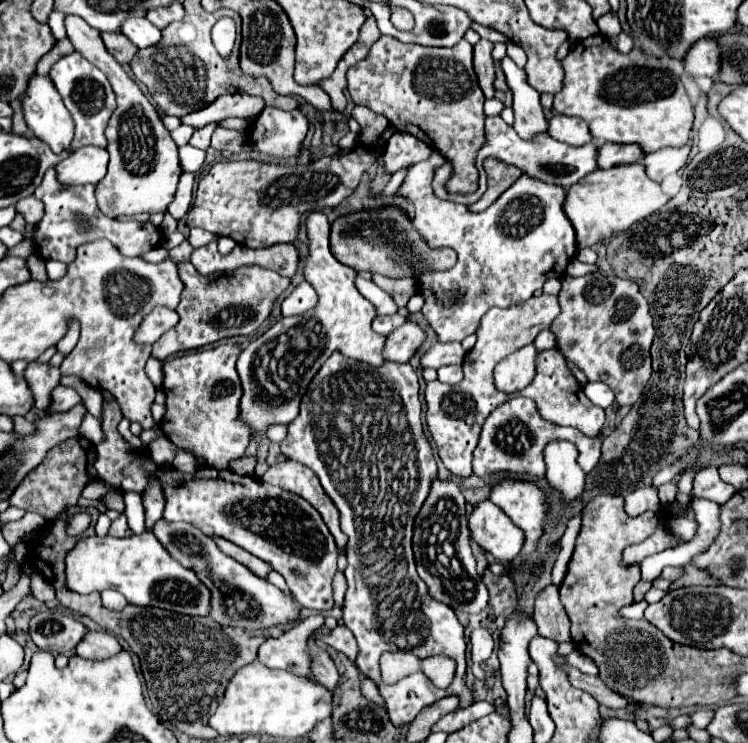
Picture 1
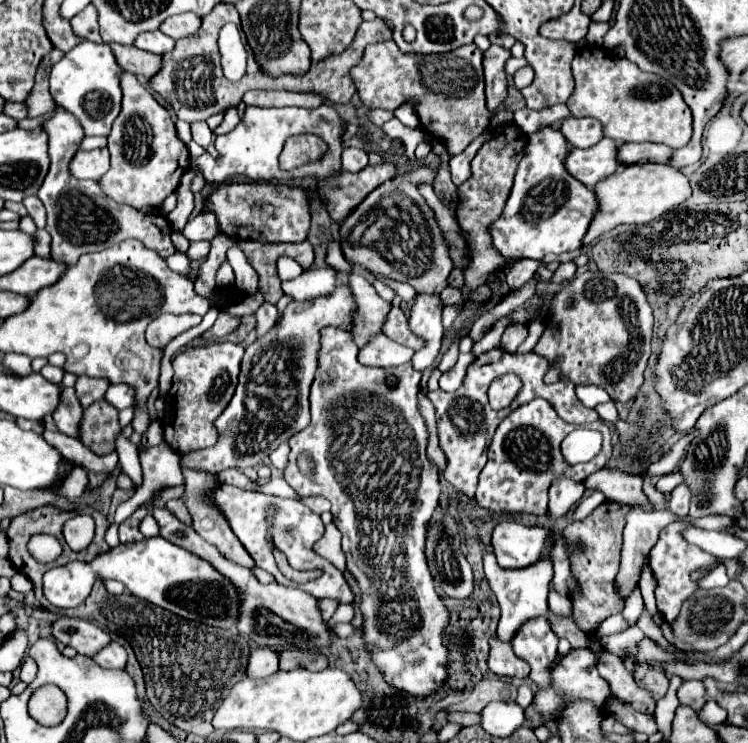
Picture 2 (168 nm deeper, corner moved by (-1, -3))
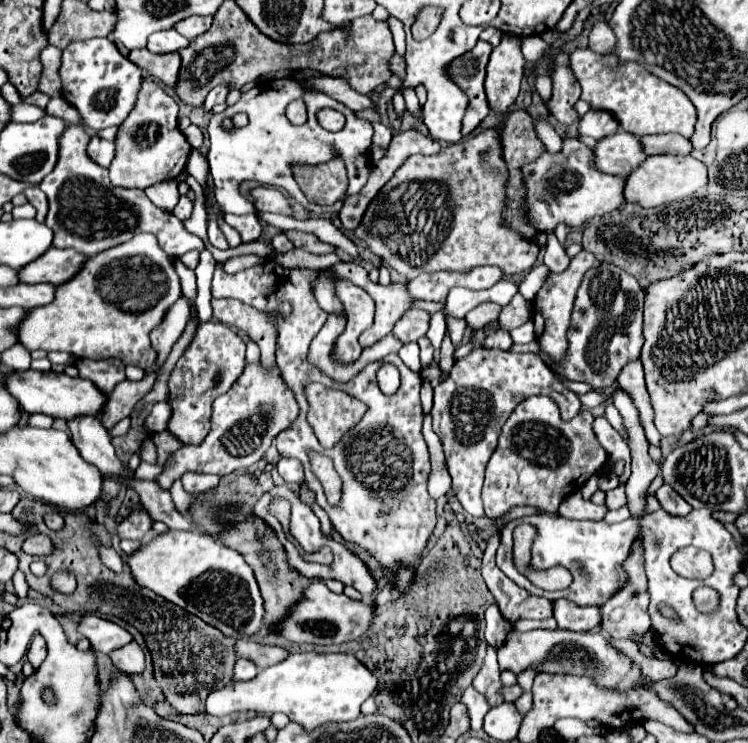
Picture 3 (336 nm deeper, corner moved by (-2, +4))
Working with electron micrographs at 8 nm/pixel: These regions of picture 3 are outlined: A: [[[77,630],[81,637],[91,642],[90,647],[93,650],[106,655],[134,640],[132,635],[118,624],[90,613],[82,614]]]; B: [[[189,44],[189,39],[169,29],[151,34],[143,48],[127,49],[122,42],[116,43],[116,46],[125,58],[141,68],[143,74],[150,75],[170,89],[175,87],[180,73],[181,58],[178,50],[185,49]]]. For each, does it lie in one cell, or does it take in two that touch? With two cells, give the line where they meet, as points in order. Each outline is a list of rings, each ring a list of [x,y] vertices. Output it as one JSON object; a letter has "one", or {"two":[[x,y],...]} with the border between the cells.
{"A":"one","B":{"two":[[146,46],[154,53],[177,51]]}}

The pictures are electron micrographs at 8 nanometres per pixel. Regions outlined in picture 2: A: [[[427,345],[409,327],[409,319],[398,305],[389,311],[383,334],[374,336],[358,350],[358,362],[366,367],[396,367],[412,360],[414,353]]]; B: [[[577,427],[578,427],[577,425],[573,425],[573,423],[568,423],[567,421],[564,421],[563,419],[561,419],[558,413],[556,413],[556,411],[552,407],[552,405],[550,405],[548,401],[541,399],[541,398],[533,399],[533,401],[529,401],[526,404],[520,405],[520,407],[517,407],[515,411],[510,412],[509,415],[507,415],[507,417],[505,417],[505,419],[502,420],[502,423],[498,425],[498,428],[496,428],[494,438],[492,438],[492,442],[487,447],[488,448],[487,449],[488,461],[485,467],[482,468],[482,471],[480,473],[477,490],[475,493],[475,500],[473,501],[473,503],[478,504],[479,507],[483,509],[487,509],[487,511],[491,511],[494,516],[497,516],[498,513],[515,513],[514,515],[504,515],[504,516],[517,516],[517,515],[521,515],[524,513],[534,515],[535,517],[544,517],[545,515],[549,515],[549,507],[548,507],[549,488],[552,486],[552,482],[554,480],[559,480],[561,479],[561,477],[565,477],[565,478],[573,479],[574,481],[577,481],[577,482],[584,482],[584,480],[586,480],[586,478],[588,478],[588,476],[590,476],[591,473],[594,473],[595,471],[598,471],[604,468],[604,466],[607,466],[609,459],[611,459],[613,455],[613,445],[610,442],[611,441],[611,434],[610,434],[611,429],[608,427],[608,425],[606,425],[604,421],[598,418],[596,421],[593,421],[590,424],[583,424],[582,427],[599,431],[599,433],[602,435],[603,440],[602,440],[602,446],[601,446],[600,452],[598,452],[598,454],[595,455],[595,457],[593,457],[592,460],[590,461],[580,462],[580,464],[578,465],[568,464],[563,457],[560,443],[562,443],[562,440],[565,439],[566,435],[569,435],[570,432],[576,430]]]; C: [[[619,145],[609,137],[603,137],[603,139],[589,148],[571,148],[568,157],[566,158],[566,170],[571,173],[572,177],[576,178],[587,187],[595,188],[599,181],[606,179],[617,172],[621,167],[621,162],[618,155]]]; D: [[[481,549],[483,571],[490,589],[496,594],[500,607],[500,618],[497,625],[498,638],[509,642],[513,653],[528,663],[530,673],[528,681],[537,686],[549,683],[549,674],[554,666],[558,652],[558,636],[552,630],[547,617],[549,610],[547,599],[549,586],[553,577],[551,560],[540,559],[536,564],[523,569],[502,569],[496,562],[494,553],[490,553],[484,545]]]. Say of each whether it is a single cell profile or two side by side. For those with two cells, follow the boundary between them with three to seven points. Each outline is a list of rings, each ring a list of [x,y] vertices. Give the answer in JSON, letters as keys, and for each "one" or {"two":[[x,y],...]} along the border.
{"A":{"two":[[383,334],[410,347],[414,352]]},"B":"one","C":"one","D":{"two":[[546,615],[530,617],[511,636],[509,642]]}}

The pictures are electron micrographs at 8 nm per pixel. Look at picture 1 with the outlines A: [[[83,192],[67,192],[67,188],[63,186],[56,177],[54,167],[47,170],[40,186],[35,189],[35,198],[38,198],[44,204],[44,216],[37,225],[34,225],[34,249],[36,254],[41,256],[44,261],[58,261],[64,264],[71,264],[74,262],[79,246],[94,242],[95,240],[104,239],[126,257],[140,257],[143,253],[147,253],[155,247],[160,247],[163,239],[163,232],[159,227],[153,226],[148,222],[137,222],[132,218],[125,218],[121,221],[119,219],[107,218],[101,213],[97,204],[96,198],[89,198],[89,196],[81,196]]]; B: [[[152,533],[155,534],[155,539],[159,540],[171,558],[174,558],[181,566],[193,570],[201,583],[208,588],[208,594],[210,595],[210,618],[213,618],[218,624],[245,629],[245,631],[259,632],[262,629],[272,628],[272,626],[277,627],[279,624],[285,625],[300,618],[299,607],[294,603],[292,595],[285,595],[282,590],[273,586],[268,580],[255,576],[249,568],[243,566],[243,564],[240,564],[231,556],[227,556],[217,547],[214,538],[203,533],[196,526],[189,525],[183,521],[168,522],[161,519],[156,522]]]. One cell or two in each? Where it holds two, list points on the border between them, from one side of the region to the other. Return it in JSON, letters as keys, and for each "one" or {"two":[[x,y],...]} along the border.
{"A":"one","B":"one"}

